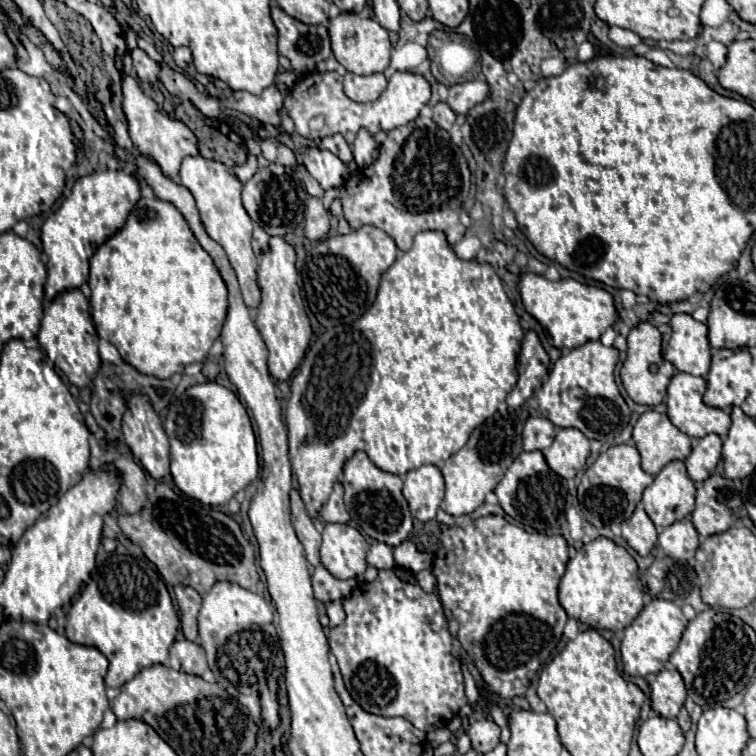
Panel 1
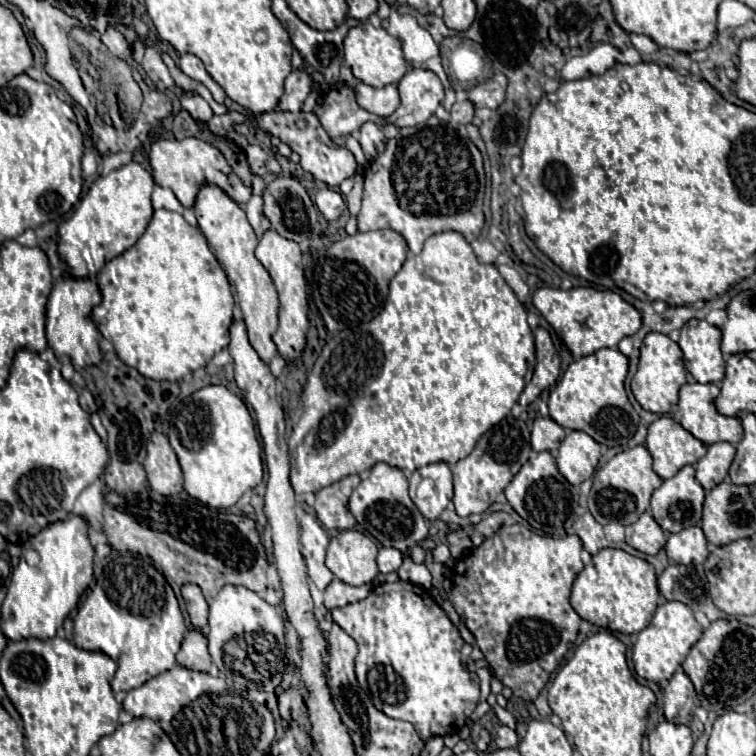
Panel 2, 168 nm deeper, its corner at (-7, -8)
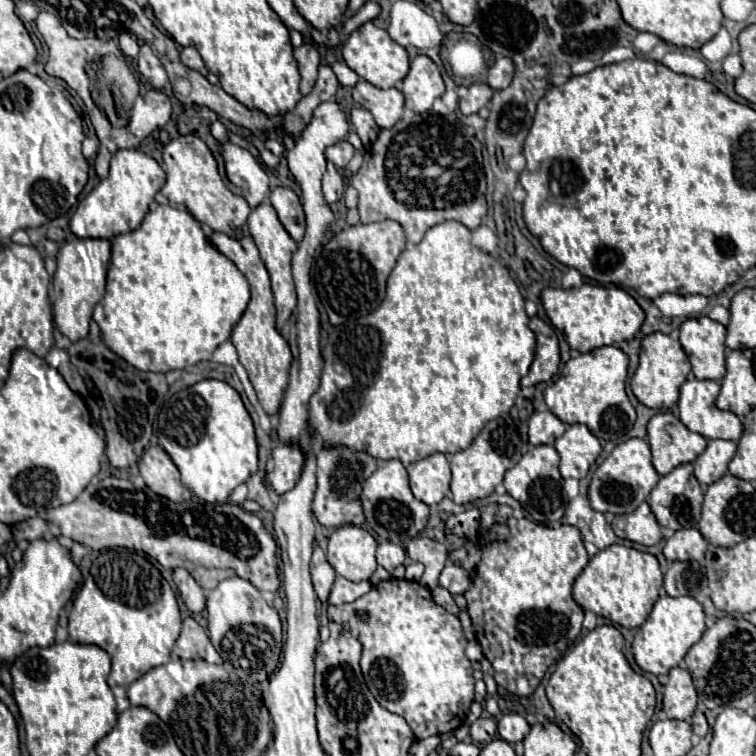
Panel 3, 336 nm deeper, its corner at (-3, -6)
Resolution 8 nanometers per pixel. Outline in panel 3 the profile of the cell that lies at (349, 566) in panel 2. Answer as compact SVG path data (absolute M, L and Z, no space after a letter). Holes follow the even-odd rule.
M341 526L329 536L327 562L333 570L353 582L369 580L377 568L377 542L359 526Z

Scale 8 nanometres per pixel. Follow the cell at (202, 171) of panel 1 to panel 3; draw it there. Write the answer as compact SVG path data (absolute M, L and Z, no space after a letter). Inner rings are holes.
M213 232L211 242L217 246L217 250L221 254L225 254L239 268L239 272L249 282L251 302L249 302L245 314L241 316L239 324L233 328L231 340L233 340L233 344L237 348L239 362L247 370L249 382L251 382L251 386L253 386L253 390L257 394L257 400L259 400L261 408L267 414L275 414L279 410L279 406L281 406L283 392L285 392L287 382L289 382L289 368L291 368L291 362L293 362L293 354L291 354L289 344L283 338L283 334L277 332L277 328L275 328L275 306L273 306L273 294L271 294L267 268L261 262L257 246L253 244L253 240L249 236L229 238L227 234Z

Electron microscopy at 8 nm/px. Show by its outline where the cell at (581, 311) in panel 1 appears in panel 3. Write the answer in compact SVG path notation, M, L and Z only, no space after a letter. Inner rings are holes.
M583 284L581 288L545 288L541 292L541 302L553 326L557 326L573 350L589 352L607 344L619 344L623 340L633 340L639 332L645 312L625 290L617 286L593 286Z

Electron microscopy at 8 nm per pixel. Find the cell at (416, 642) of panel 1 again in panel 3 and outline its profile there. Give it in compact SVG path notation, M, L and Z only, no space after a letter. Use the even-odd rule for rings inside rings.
M389 578L385 582L375 584L363 598L351 604L329 606L327 612L329 620L341 624L345 630L351 630L353 636L361 642L361 670L371 694L383 708L403 716L411 726L415 738L429 738L433 734L453 732L463 724L475 696L473 668L469 658L465 656L467 640L461 634L459 618L449 614L443 606L435 604L431 590L427 586L421 586L413 580ZM357 608L363 608L369 614L369 618L359 620L355 616Z

